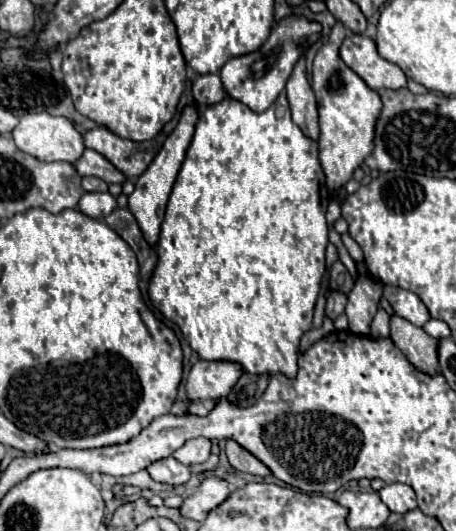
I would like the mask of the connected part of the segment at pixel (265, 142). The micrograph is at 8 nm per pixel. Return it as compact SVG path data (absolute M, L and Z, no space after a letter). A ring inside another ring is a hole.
M279 93L277 101L263 113L253 113L247 105L237 99L225 97L223 101L209 105L195 125L195 135L191 147L187 149L185 161L169 195L165 219L161 223L161 233L157 241L157 267L149 281L149 299L151 303L173 323L181 327L193 351L199 353L201 359L207 361L237 361L243 365L245 373L277 373L283 371L287 377L295 377L297 373L297 351L299 339L305 331L311 329L311 317L315 309L315 301L321 289L321 277L325 273L325 247L329 243L327 237L327 205L330 192L325 189L323 169L319 165L317 141L303 135L303 131L293 123L289 103L285 93Z

